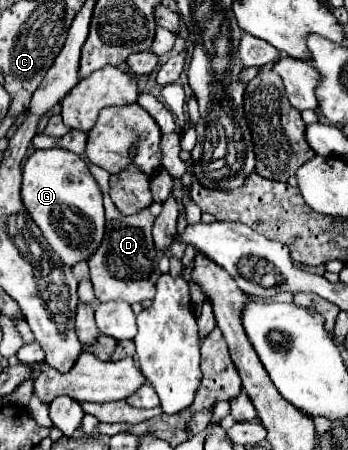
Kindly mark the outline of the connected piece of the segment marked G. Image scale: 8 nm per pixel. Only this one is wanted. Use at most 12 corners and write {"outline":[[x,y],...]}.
{"outline":[[34,151],[22,201],[62,263],[88,259],[104,207],[86,161]]}

